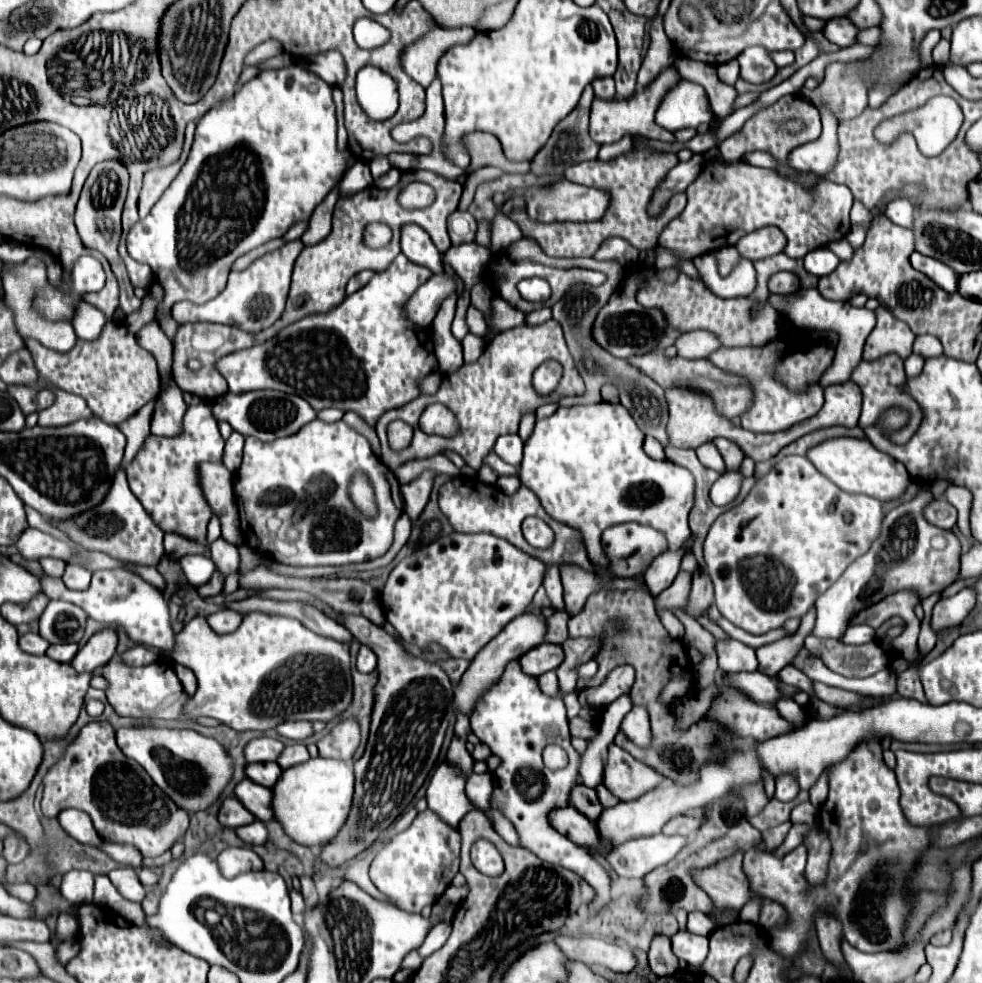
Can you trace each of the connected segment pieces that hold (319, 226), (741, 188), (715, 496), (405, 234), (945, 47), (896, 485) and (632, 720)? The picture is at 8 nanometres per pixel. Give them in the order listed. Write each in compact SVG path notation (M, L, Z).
M338 184L334 189L326 195L326 199L314 209L312 217L310 217L310 225L306 229L306 233L300 237L304 245L316 245L322 239L326 239L332 231L332 209L334 209L338 195Z
M744 161L706 163L702 167L702 173L698 175L698 179L686 189L686 195L688 195L686 209L666 225L666 229L662 231L660 241L658 241L660 247L672 249L674 253L678 253L686 259L694 259L696 255L704 255L704 253L716 251L720 247L734 245L740 237L744 237L744 235L748 235L760 227L766 227L766 225L780 227L780 231L788 239L784 253L792 259L802 259L808 251L824 247L830 241L838 241L838 239L846 237L850 231L848 213L852 207L852 193L846 185L836 185L836 183L824 181L824 183L816 185L814 191L806 191L798 183L784 179L782 175L774 173L772 169L754 167L754 165L748 165Z
M724 471L718 477L718 481L714 483L714 487L712 487L712 501L714 501L714 505L724 507L724 505L732 503L738 497L738 493L740 493L742 479L744 477L742 477L740 471Z
M408 223L402 227L402 235L400 235L400 247L402 253L418 265L426 265L432 273L444 273L442 267L442 255L440 251L434 247L430 235L414 223Z
M940 39L940 43L932 51L932 57L934 57L936 65L944 65L948 61L948 57L950 57L950 41Z
M830 439L826 443L820 443L818 447L812 447L806 457L822 475L826 475L834 485L842 487L842 491L870 495L880 503L898 501L912 483L912 477L906 467L890 455L878 451L868 439Z
M632 707L632 711L622 719L620 731L630 739L644 739L644 747L650 747L650 719L646 707Z

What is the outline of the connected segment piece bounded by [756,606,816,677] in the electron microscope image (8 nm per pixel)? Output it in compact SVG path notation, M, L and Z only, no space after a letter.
M812 606L810 611L802 617L801 624L794 637L786 637L786 639L780 639L780 641L774 641L766 647L756 649L756 657L760 661L758 669L764 671L766 675L778 677L778 671L792 661L792 657L798 653L798 649L802 647L806 636L811 633L815 619L816 608Z

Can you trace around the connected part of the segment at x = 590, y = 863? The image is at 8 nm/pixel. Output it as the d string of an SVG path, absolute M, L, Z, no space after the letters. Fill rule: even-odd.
M602 635L566 639L566 659L556 669L560 683L558 697L544 695L538 687L538 679L526 675L520 667L520 661L512 661L500 681L488 689L488 693L478 701L474 713L470 715L472 733L482 743L486 743L494 755L502 759L500 775L494 775L492 803L500 805L504 809L504 817L514 823L522 847L538 855L542 861L566 867L582 875L582 879L586 879L586 883L590 883L598 893L594 901L596 905L602 905L610 899L610 873L586 849L574 845L562 833L554 831L550 823L550 811L570 805L570 787L574 787L574 777L578 775L580 767L580 753L570 743L566 707L562 697L574 691L578 681L576 669L600 651L602 639ZM550 743L560 745L568 753L568 767L552 771L544 765L542 751Z

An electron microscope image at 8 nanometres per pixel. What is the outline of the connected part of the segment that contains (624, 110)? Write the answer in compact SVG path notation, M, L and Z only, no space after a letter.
M668 67L664 69L658 79L654 79L654 83L650 83L646 87L646 91L640 91L640 95L634 95L630 99L624 99L624 101L618 101L618 99L612 99L612 101L602 101L602 99L594 99L592 103L592 113L590 113L590 137L596 141L596 143L616 143L620 141L624 135L642 135L642 137L650 137L650 139L660 139L660 141L668 141L672 143L674 141L674 135L656 125L654 121L654 115L658 111L658 105L662 103L664 95L674 87L678 85L680 81L680 73L676 71L676 67Z

